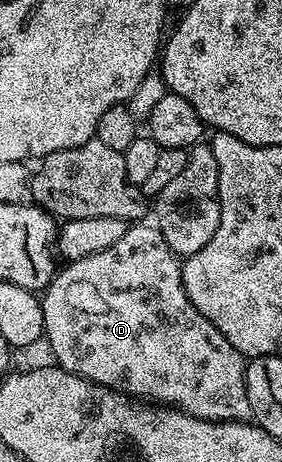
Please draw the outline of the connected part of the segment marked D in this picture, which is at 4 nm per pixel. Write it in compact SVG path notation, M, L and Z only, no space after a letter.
M130 225L121 239L117 243L111 244L111 248L103 248L103 252L95 252L83 260L75 260L64 268L58 269L52 282L45 287L40 295L43 324L45 325L43 338L46 343L49 341L49 350L53 353L52 361L67 372L77 374L100 386L118 390L121 394L128 394L134 400L160 404L166 408L181 410L185 414L212 422L246 421L251 415L251 404L247 400L247 388L245 387L245 367L247 365L245 355L240 354L233 347L231 340L227 340L227 336L223 336L223 332L219 332L219 328L215 328L215 324L211 324L211 320L207 320L207 316L203 316L203 312L199 312L199 308L195 308L195 304L191 304L191 300L183 288L181 262L178 255L174 254L173 249L167 244L167 240L163 240L156 225L145 225Z

